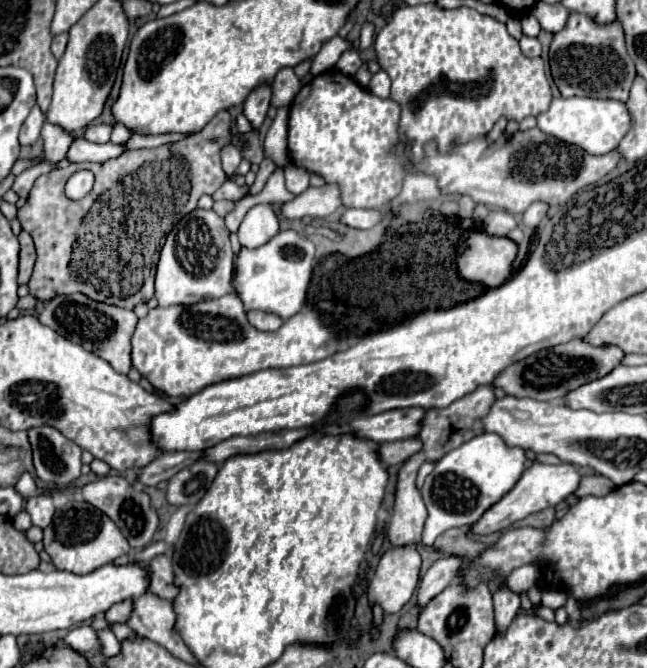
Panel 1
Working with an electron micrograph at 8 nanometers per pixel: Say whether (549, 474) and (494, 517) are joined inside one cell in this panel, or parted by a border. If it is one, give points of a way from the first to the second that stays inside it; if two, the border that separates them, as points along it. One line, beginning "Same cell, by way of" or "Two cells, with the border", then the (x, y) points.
Same cell, by way of (532, 478)

